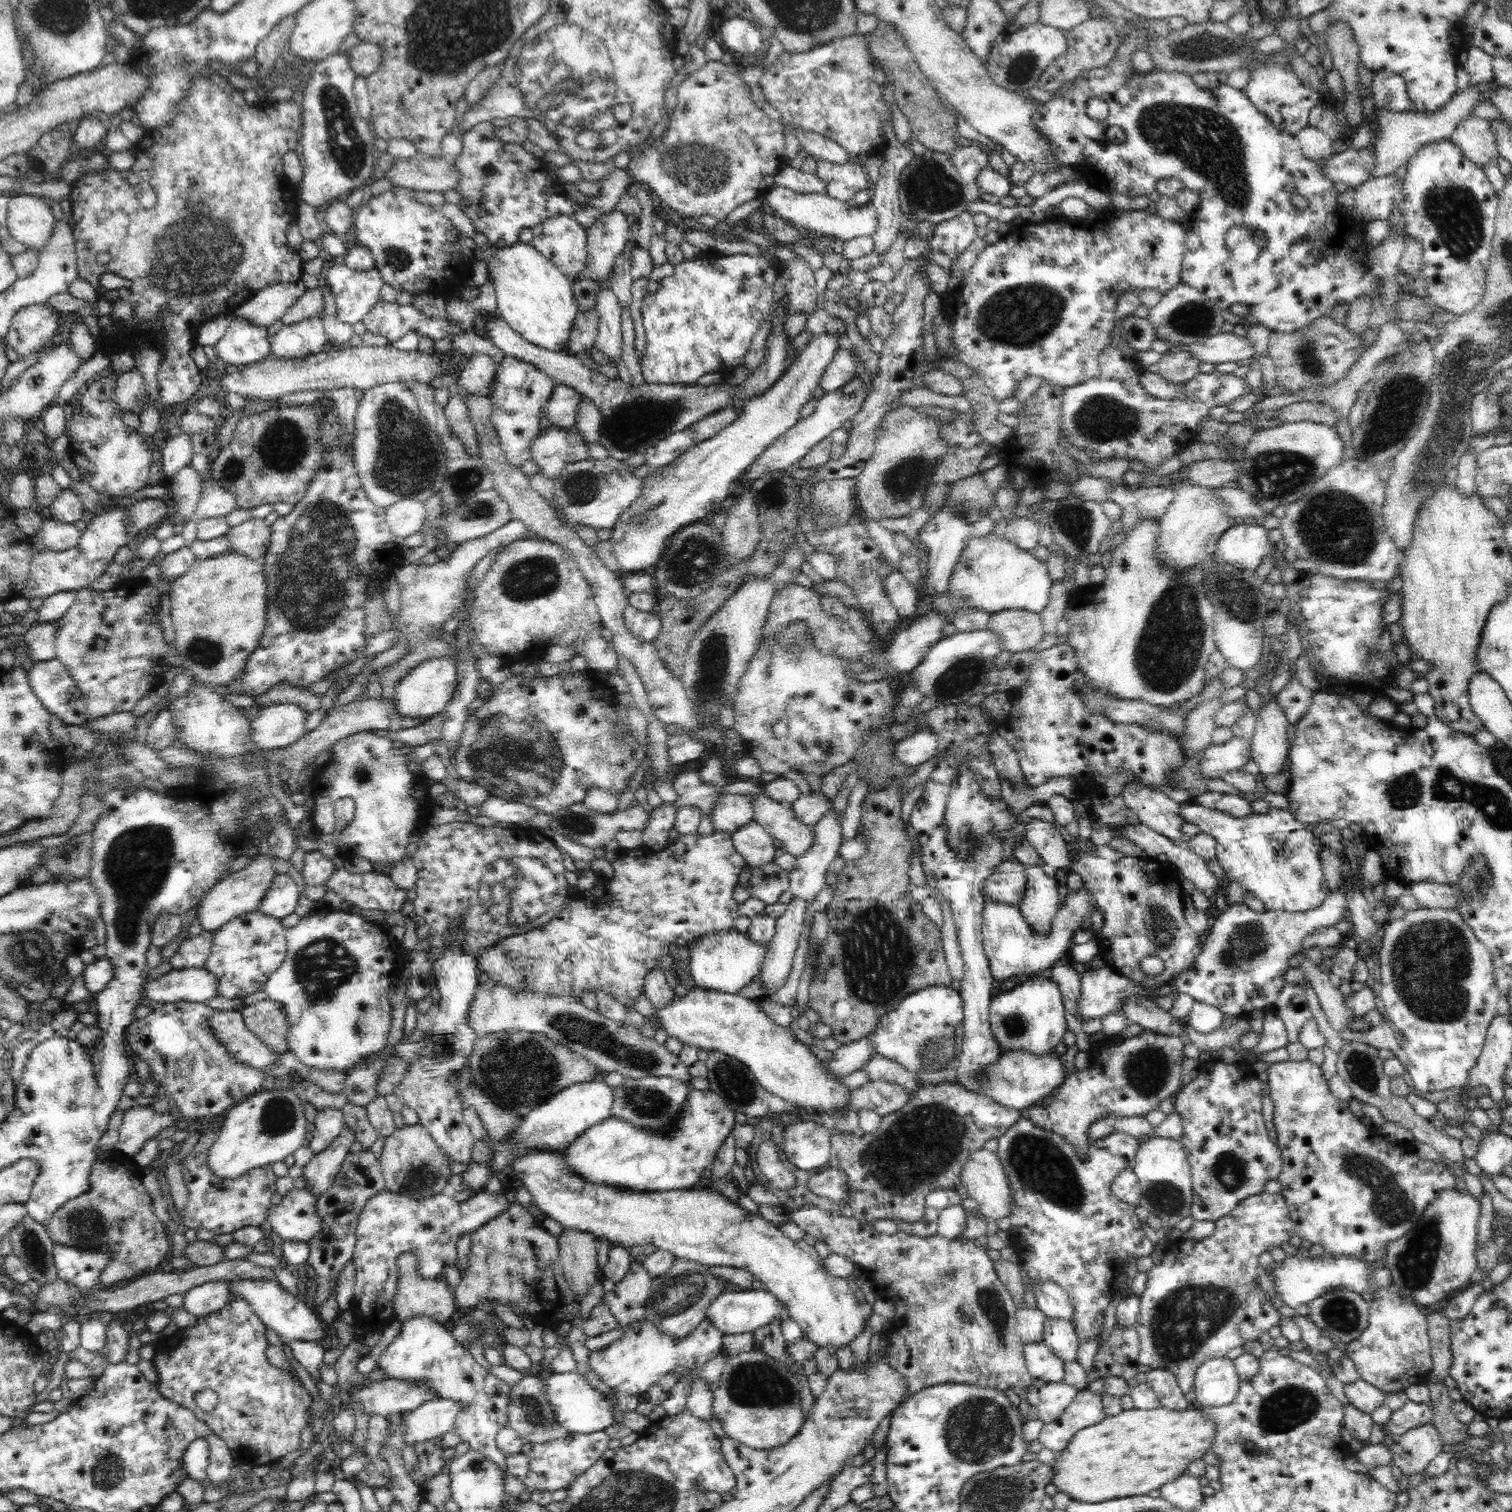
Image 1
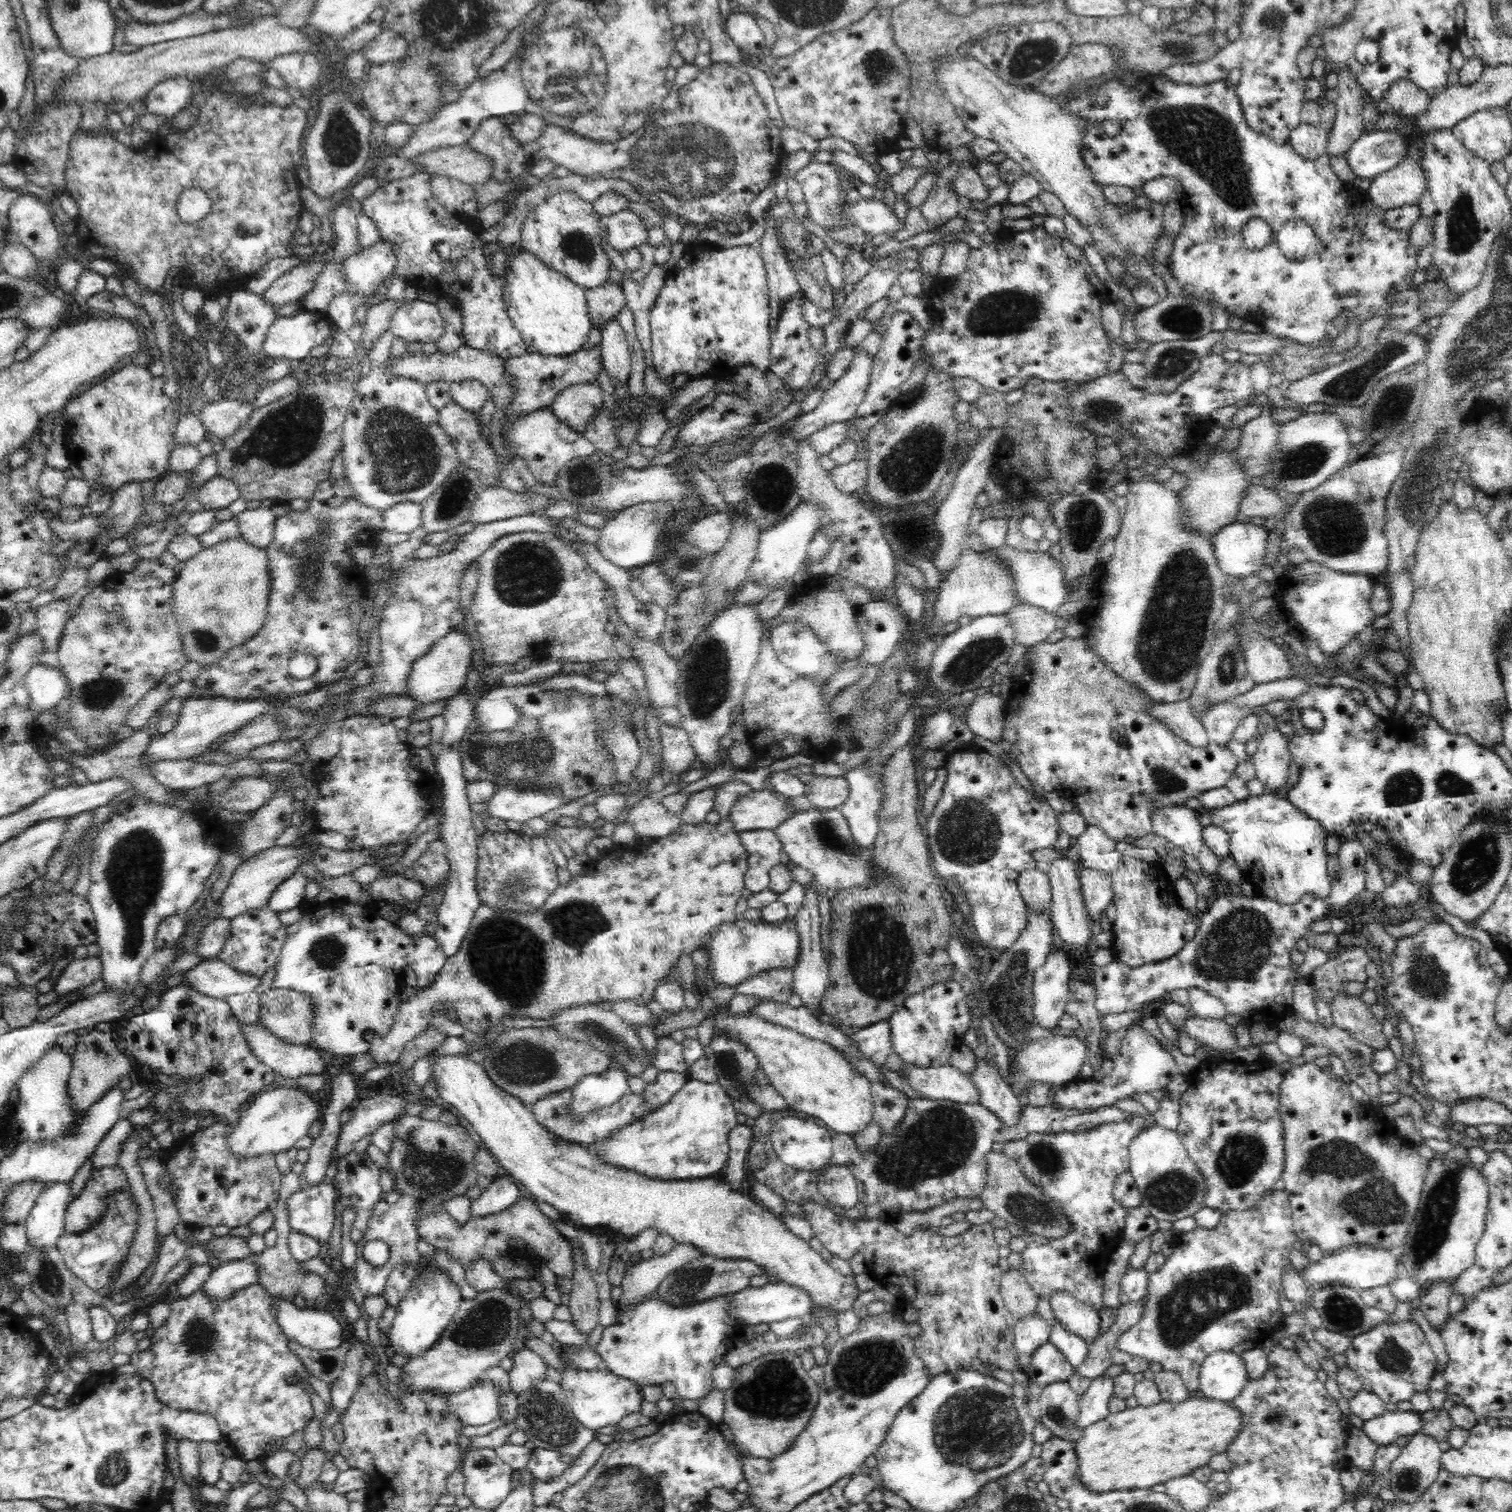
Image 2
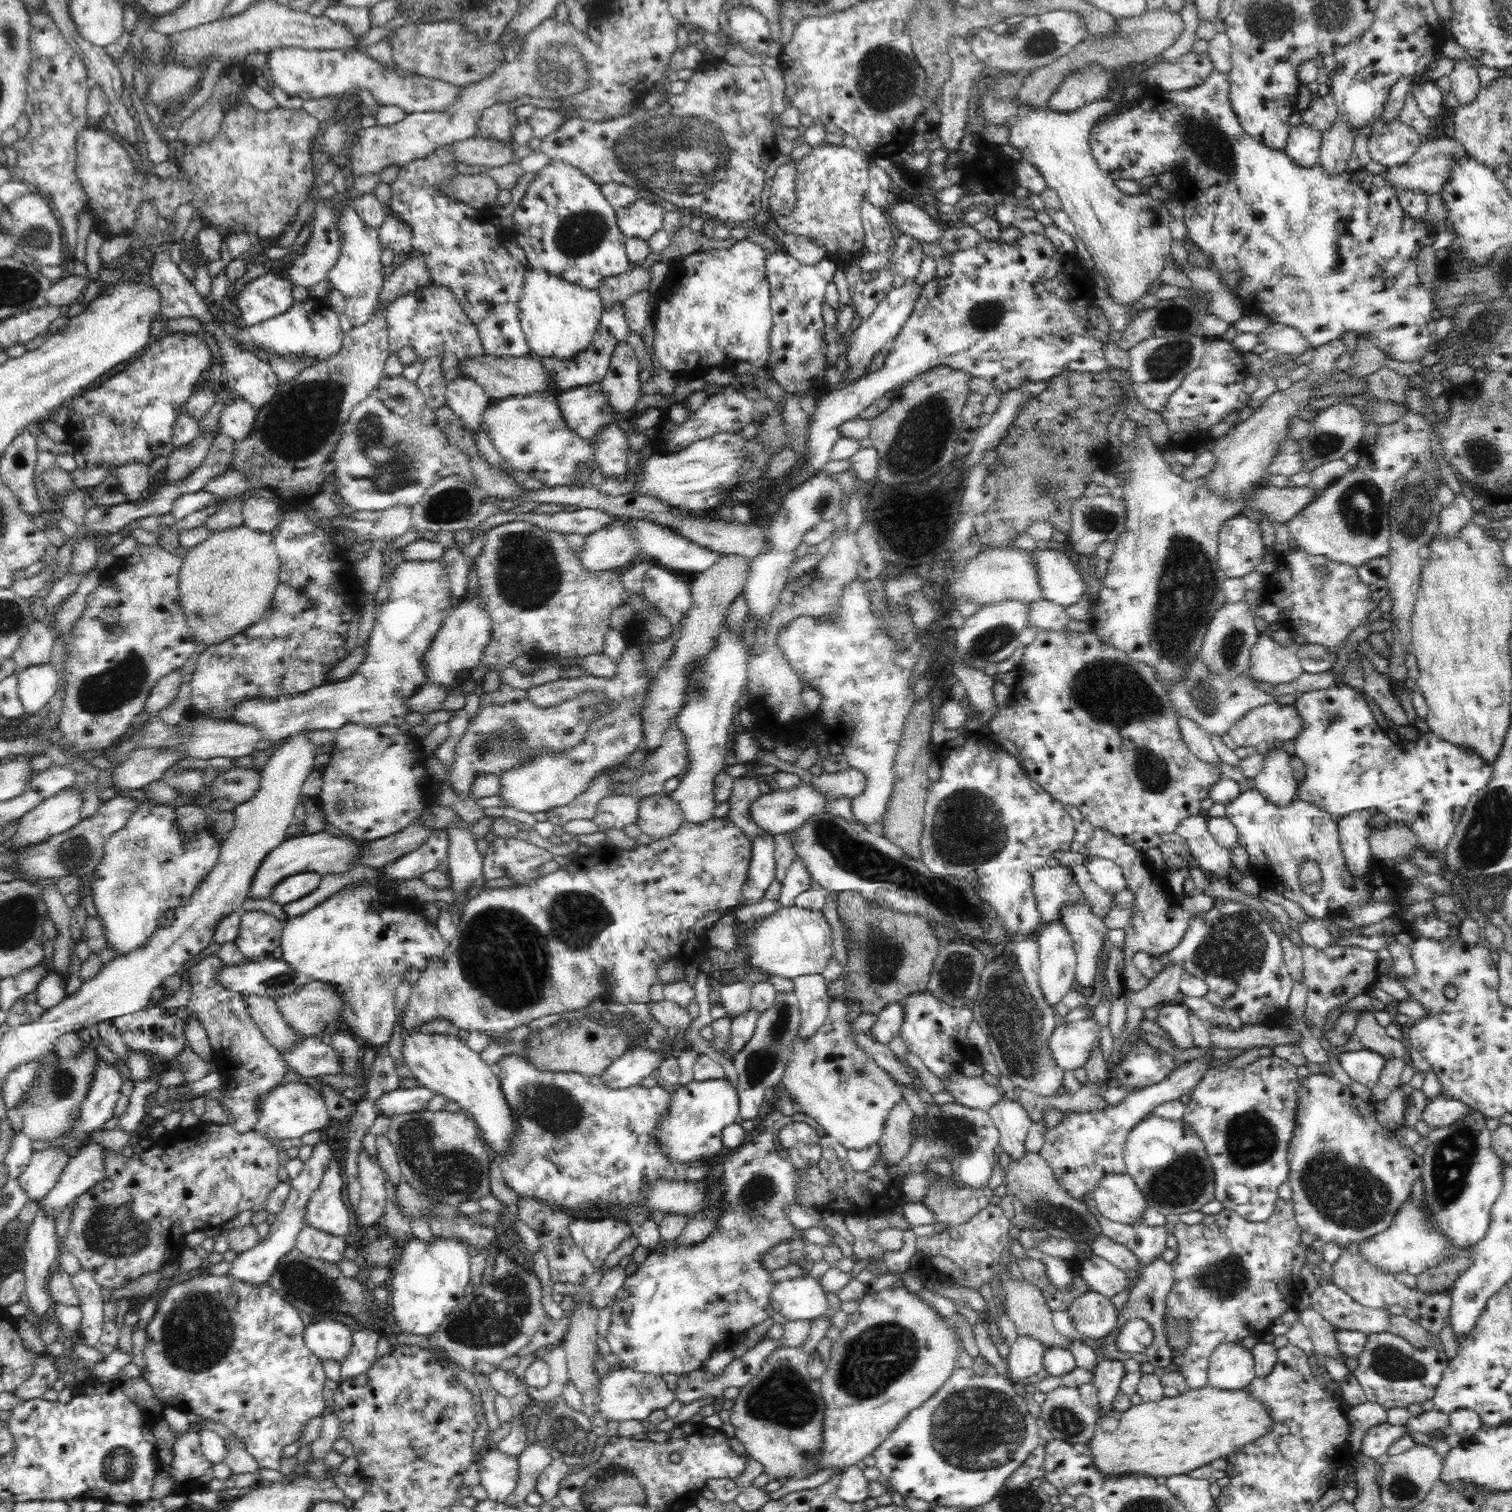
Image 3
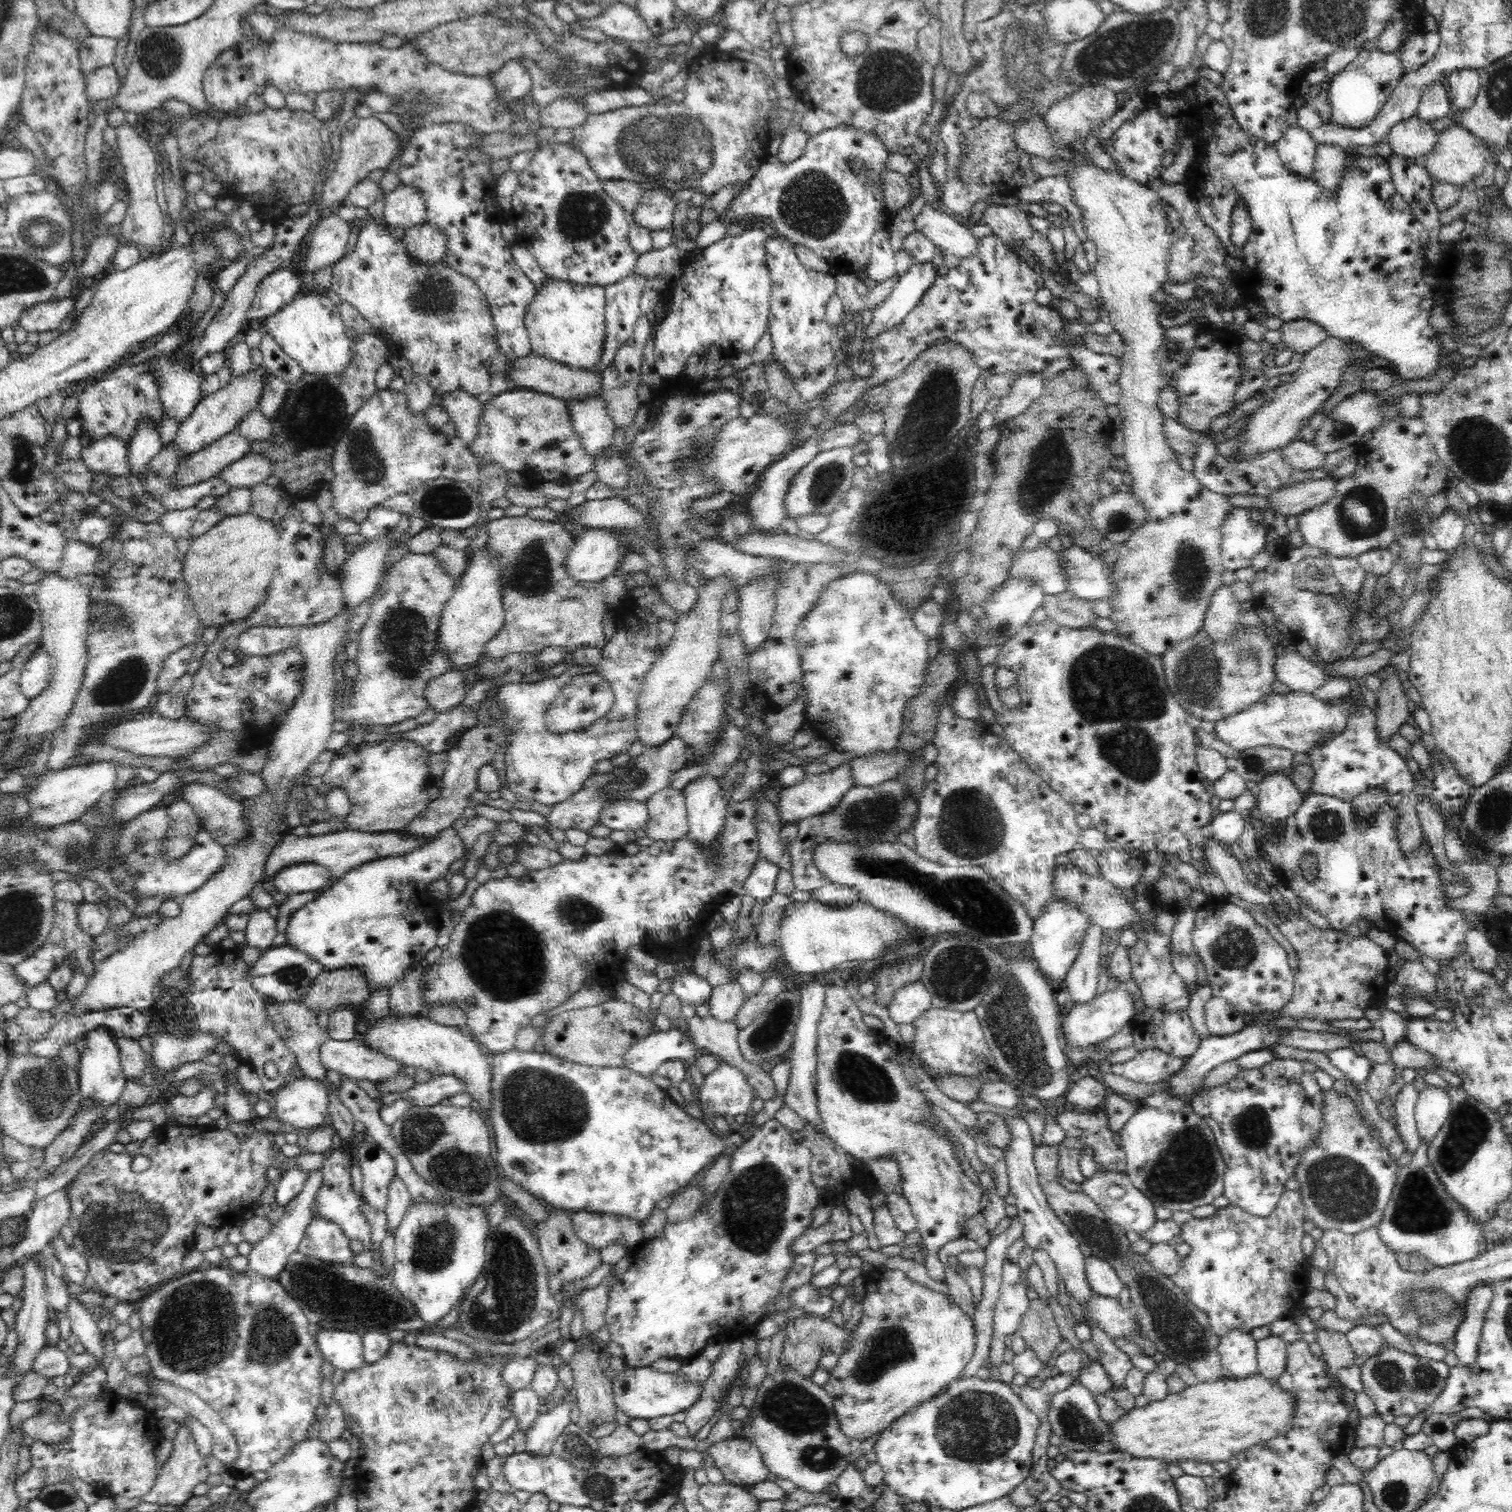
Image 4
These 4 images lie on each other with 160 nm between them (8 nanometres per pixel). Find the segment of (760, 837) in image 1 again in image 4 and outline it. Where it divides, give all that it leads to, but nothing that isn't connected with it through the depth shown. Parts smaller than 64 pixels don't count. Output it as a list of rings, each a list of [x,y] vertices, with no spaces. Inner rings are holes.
[[[766,859],[757,861],[745,880],[742,894],[753,896],[756,900],[768,901],[776,893],[776,878],[780,871],[779,866]]]

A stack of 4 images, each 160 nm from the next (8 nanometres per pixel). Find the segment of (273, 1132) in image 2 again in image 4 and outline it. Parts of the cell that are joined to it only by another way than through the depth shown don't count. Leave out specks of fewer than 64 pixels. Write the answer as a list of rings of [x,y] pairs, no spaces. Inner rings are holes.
[[[312,1077],[292,1078],[279,1089],[274,1096],[276,1104],[272,1107],[272,1117],[282,1121],[288,1130],[300,1128],[309,1132],[329,1120],[328,1102],[330,1102],[330,1085],[322,1079]]]

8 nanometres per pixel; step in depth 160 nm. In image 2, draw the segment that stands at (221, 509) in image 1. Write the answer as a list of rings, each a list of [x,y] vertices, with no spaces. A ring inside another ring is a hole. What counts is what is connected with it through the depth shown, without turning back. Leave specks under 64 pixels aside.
[[[220,474],[201,484],[195,492],[199,503],[216,511],[228,508],[238,498],[241,498],[238,485]]]

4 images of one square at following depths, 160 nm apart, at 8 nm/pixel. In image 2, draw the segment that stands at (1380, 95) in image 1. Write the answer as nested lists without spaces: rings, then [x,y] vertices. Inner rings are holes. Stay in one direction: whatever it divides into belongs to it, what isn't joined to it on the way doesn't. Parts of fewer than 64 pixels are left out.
[[[1398,78],[1382,96],[1382,107],[1401,116],[1418,116],[1428,110],[1430,95],[1406,78]]]

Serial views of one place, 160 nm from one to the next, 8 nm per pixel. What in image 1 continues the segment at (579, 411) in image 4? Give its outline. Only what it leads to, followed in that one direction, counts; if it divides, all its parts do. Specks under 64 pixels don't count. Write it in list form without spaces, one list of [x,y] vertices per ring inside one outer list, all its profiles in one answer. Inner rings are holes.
[[[556,385],[546,404],[550,422],[560,429],[574,429],[576,410],[582,400],[582,393],[566,385]]]

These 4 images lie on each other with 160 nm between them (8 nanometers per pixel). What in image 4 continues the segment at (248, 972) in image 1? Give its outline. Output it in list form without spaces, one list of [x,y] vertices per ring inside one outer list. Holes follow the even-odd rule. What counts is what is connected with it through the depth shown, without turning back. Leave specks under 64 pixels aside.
[[[267,909],[258,910],[249,914],[245,935],[248,947],[258,948],[265,951],[272,945],[272,939],[278,930],[276,929],[276,915],[274,911]]]

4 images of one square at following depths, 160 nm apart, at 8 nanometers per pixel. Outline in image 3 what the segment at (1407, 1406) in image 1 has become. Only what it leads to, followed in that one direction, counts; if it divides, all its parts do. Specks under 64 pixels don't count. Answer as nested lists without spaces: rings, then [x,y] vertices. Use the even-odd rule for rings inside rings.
[[[1388,1421],[1366,1430],[1362,1440],[1361,1454],[1366,1458],[1376,1459],[1387,1452],[1403,1434],[1408,1433],[1405,1425],[1394,1425]]]

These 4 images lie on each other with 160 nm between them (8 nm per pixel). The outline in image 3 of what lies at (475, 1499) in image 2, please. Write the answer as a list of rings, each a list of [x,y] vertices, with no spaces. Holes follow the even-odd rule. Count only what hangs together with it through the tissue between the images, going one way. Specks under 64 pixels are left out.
[[[491,1449],[476,1459],[480,1466],[480,1485],[486,1489],[487,1498],[505,1502],[518,1484],[519,1458]]]

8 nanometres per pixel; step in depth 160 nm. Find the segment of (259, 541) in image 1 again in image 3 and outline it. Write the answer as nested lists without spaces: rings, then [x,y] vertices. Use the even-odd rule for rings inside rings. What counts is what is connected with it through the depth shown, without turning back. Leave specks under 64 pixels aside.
[[[250,498],[243,502],[243,524],[256,531],[272,532],[281,521],[281,503],[266,498]]]

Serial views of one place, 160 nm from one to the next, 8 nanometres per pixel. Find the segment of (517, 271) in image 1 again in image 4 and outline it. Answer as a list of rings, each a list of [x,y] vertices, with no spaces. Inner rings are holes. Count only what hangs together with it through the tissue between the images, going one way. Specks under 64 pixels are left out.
[[[548,278],[545,286],[537,290],[532,303],[526,308],[525,323],[526,330],[530,335],[532,354],[572,369],[592,371],[600,363],[604,351],[606,340],[605,307],[604,287],[586,286]]]

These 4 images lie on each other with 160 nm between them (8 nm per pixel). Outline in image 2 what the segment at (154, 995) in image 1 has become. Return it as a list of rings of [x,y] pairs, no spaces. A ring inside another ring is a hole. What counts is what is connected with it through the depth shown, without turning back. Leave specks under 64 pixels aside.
[[[220,958],[204,960],[185,973],[182,983],[194,987],[203,996],[218,1000],[256,991],[256,986],[262,980],[262,977],[244,973]]]

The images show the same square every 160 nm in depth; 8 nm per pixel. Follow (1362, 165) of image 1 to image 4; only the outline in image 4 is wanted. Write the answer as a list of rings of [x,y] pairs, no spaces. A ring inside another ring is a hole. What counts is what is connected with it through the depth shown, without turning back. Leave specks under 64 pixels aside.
[[[1416,114],[1396,123],[1386,132],[1383,140],[1389,142],[1390,154],[1419,160],[1430,154],[1440,134],[1430,121],[1422,120]]]

